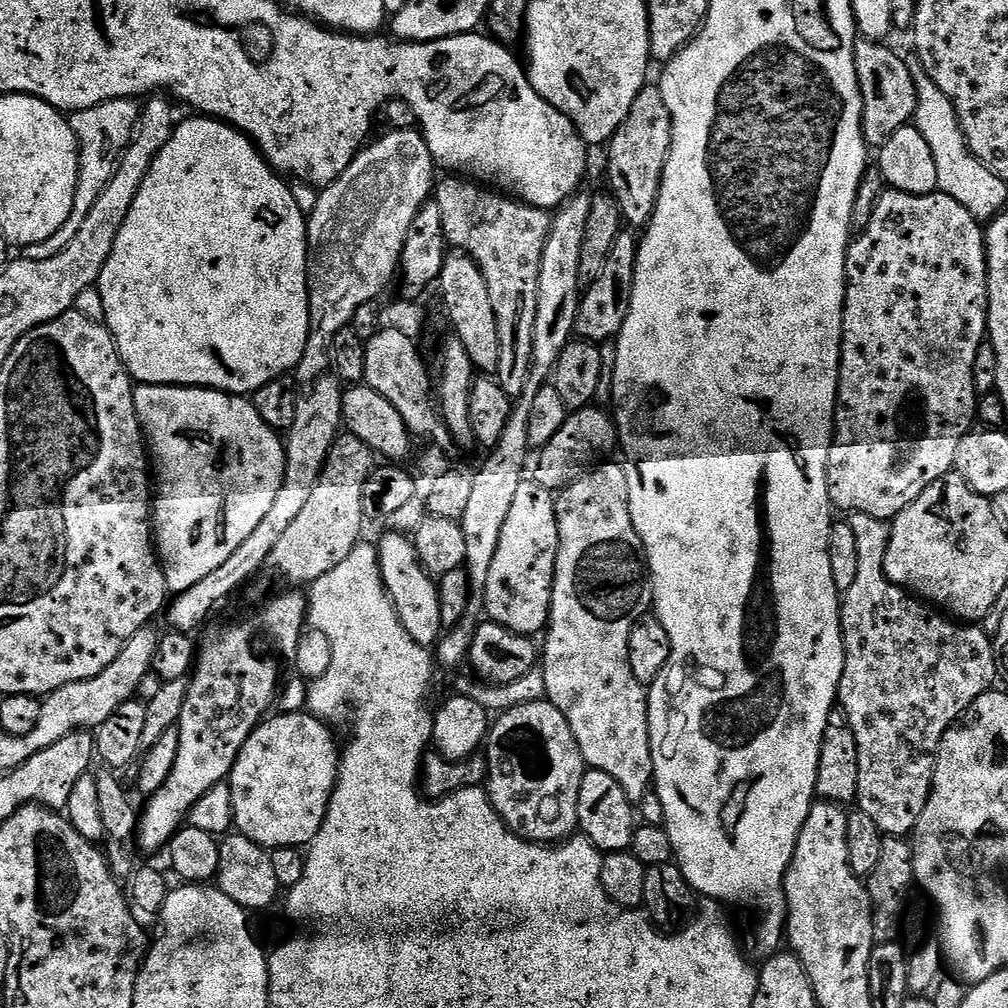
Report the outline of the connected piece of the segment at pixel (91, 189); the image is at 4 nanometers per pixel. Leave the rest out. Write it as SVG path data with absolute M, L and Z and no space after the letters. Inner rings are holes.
M135 99L107 100L93 108L71 113L72 129L80 143L80 177L74 194L74 210L66 226L62 226L58 234L46 238L46 242L34 242L34 246L26 246L22 250L23 259L49 260L71 242L74 234L78 234L78 230L82 230L82 222L86 222L86 214L90 214L90 206L98 202L98 196L110 182L112 171L115 170L120 159L120 153L132 141L132 133L136 131L136 122L139 118L140 108Z

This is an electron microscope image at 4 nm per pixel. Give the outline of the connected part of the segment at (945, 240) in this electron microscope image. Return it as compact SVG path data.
M886 190L874 206L870 224L849 243L846 258L848 288L844 291L844 317L842 318L842 342L840 343L840 381L836 395L836 431L832 434L828 459L828 493L833 509L844 514L861 512L870 518L891 522L907 504L913 504L930 486L948 472L953 471L958 444L973 431L978 416L978 393L974 382L975 358L988 335L988 255L984 241L985 229L981 221L939 190L915 196L905 192Z

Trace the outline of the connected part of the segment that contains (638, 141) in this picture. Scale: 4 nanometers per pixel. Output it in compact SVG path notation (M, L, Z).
M646 86L640 91L638 98L634 98L634 106L630 106L626 122L622 122L622 126L612 135L606 148L608 184L612 187L611 195L620 207L625 225L643 230L652 221L671 145L672 119L664 101L663 91L659 87Z

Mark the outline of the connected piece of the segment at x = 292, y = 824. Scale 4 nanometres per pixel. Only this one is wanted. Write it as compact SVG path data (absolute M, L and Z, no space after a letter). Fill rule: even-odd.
M307 711L275 716L265 719L259 728L252 731L250 738L246 738L246 746L242 746L232 767L230 783L234 798L234 828L239 835L250 838L261 848L303 849L311 844L324 824L340 773L342 748L339 743L336 745L336 736L332 733L335 731Z

